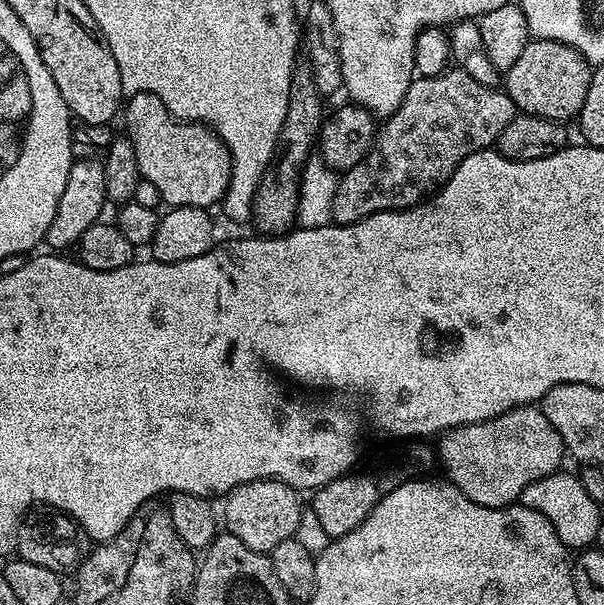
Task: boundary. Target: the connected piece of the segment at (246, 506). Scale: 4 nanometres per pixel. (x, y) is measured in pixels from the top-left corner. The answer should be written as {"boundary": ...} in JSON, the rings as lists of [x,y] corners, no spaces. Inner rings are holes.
{"boundary":[[[253,480],[227,492],[222,512],[226,515],[225,531],[231,532],[244,546],[257,552],[269,553],[278,543],[297,537],[304,505],[299,489],[279,480]]]}

